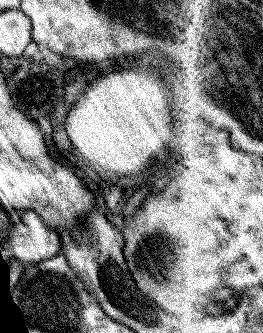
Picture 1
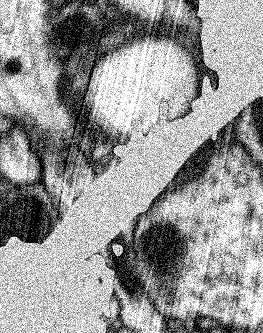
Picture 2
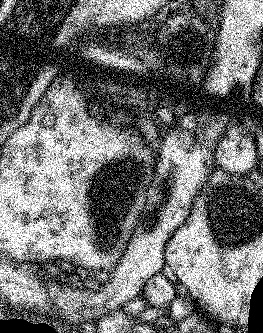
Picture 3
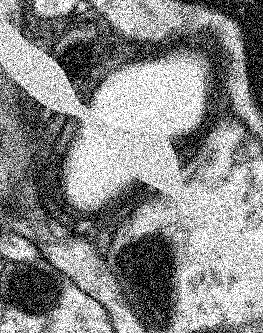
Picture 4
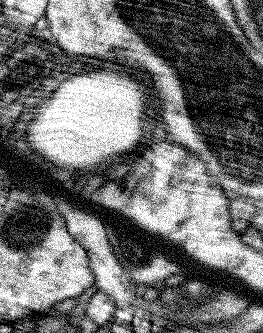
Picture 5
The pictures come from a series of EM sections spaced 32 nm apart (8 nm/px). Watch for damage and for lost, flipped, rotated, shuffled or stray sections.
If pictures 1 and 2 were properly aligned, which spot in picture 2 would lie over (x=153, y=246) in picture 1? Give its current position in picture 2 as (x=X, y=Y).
(x=159, y=236)

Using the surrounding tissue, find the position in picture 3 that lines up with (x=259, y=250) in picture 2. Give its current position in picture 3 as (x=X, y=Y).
(x=24, y=186)

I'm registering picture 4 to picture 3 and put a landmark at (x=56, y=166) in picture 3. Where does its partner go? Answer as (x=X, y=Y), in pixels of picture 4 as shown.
(x=222, y=206)

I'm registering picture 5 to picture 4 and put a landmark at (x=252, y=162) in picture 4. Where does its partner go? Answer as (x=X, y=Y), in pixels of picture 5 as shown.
(x=193, y=185)

